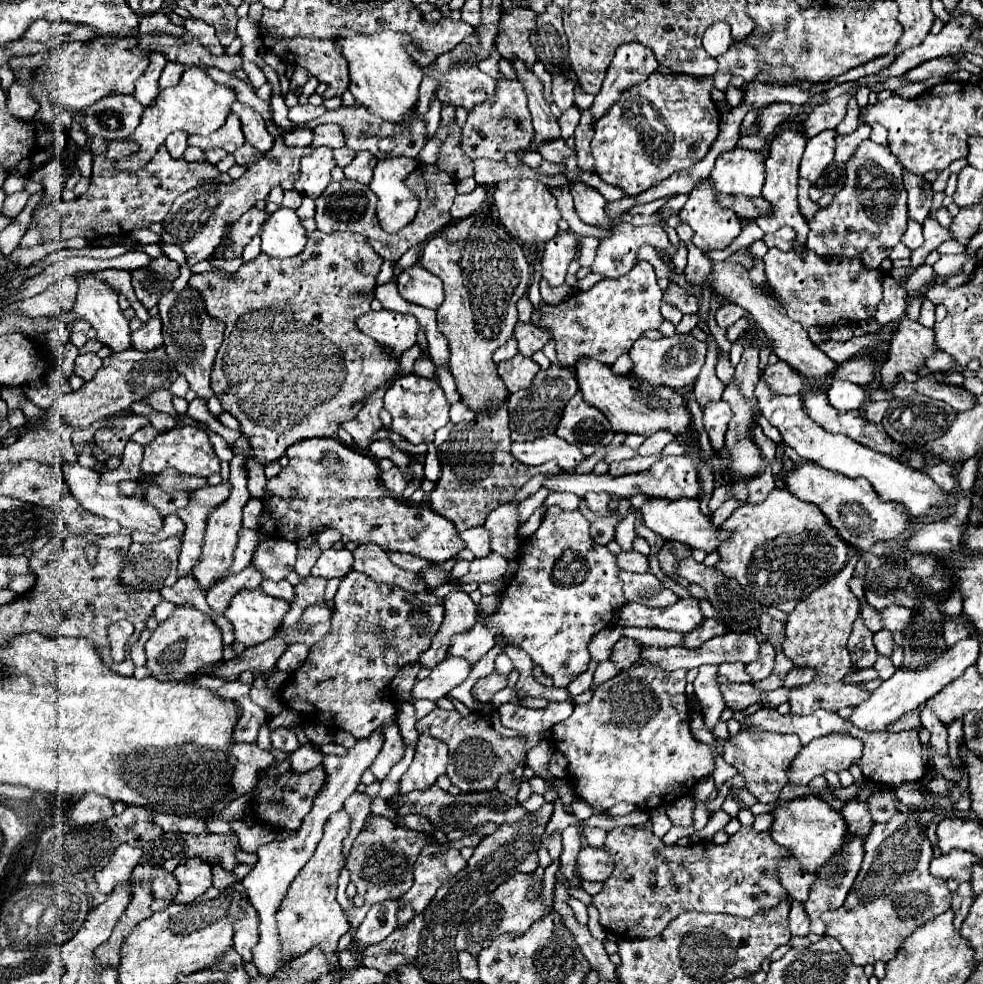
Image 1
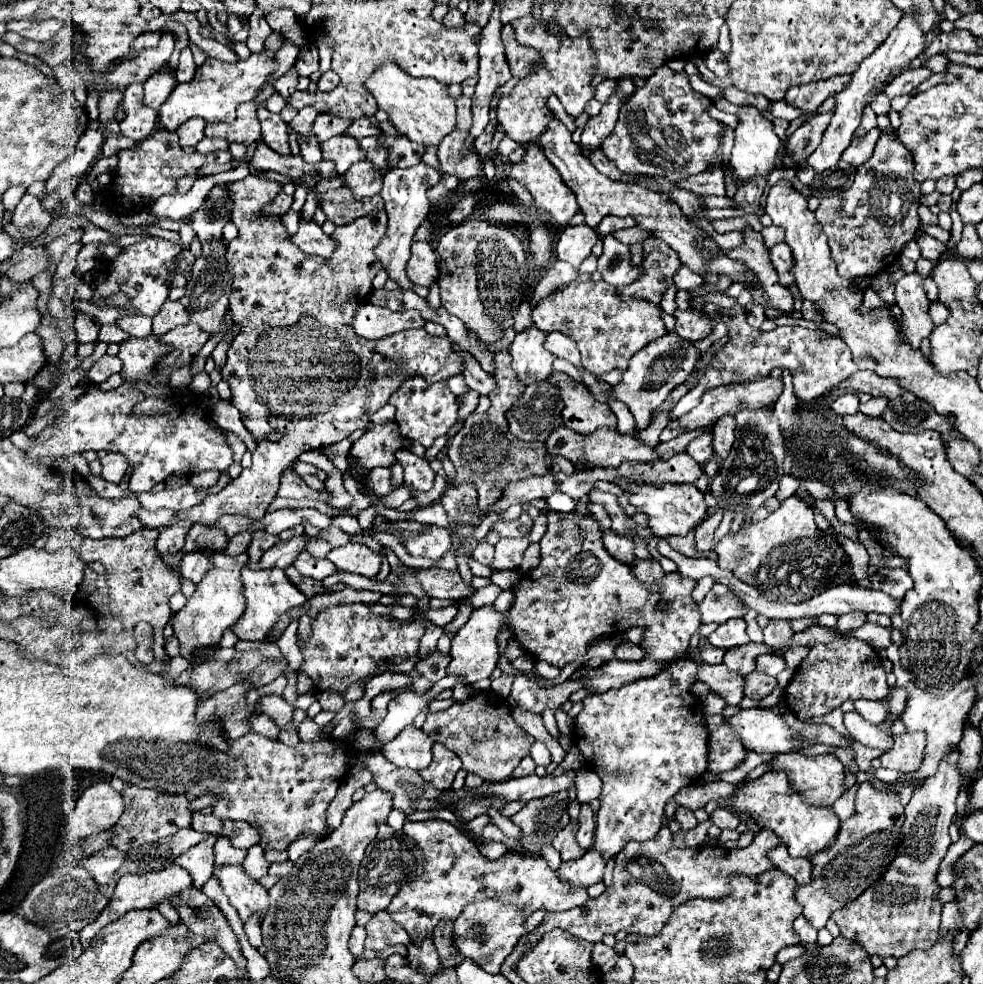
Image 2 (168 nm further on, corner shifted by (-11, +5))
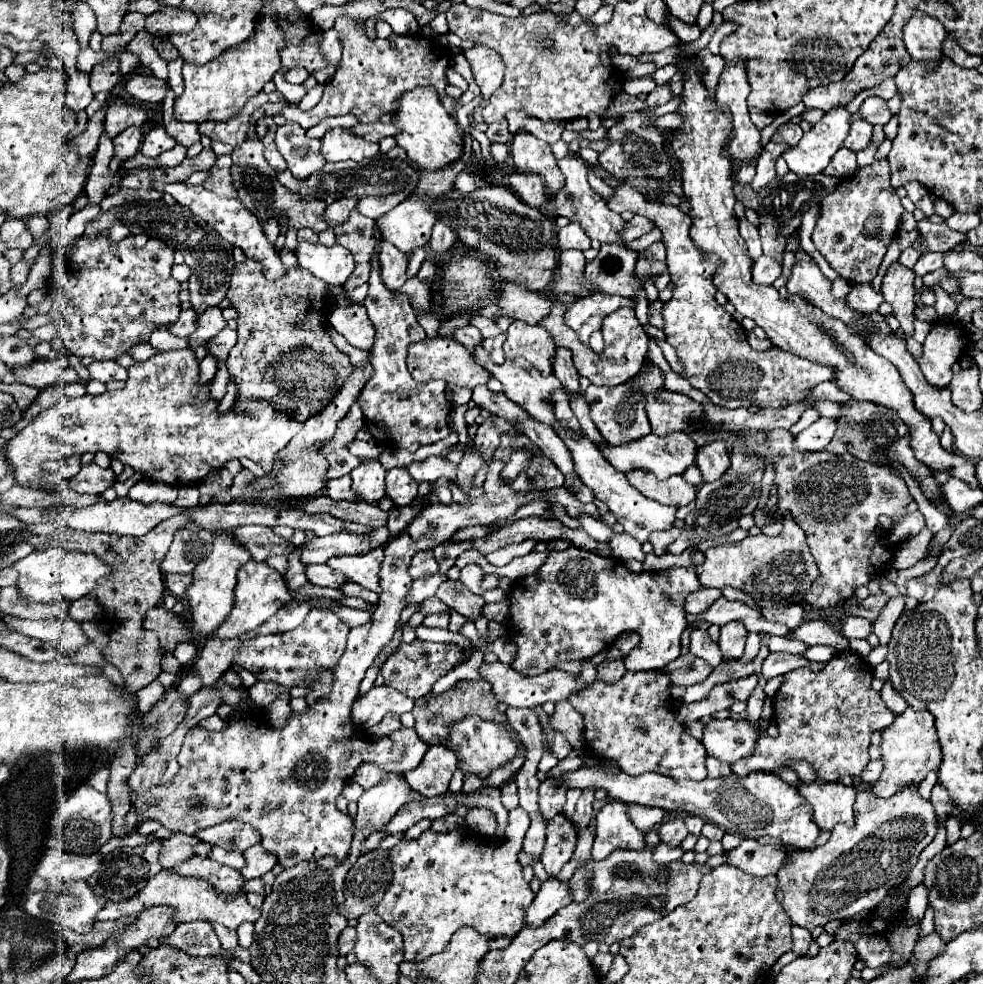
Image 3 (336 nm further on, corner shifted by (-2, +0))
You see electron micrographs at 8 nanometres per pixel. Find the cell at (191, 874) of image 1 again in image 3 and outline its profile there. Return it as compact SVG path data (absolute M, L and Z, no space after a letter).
M174 833L170 839L162 841L160 863L166 869L174 869L194 855L194 847L200 843L198 837L186 833Z

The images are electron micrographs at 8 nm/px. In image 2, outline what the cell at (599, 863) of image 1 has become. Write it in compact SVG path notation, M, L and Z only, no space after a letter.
M589 850L583 858L575 860L575 862L563 862L557 868L557 876L559 880L571 884L573 888L587 888L597 884L603 878L603 870L605 870L605 860L597 850Z

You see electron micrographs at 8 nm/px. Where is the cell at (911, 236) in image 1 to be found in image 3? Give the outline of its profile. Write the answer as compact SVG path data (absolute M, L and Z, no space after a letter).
M924 253L920 255L918 263L914 265L914 273L918 277L924 277L926 273L940 269L940 267L944 267L944 253Z

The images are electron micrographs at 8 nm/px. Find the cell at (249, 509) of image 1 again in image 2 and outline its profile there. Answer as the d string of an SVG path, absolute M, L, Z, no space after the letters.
M261 530L261 532L255 532L253 538L255 538L255 540L251 542L251 548L247 550L251 562L259 562L261 556L263 556L263 552L267 552L267 548L273 548L273 544L281 540L279 536L271 536L271 534L263 532L263 530Z

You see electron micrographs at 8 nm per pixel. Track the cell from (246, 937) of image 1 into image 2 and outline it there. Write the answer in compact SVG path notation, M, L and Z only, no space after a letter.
M215 866L213 876L219 880L229 902L237 908L243 922L253 912L259 912L261 918L267 912L267 890L251 876L245 874L243 866Z

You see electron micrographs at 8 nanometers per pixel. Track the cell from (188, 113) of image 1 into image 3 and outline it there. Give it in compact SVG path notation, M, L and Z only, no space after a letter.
M264 3L260 9L260 17L264 23L256 25L254 37L250 41L240 43L238 47L226 49L218 59L208 61L202 67L184 65L184 93L174 101L174 119L178 121L230 121L240 113L246 101L262 91L264 83L272 81L274 73L282 67L280 49L284 45L284 35L276 27L276 15L272 3Z

